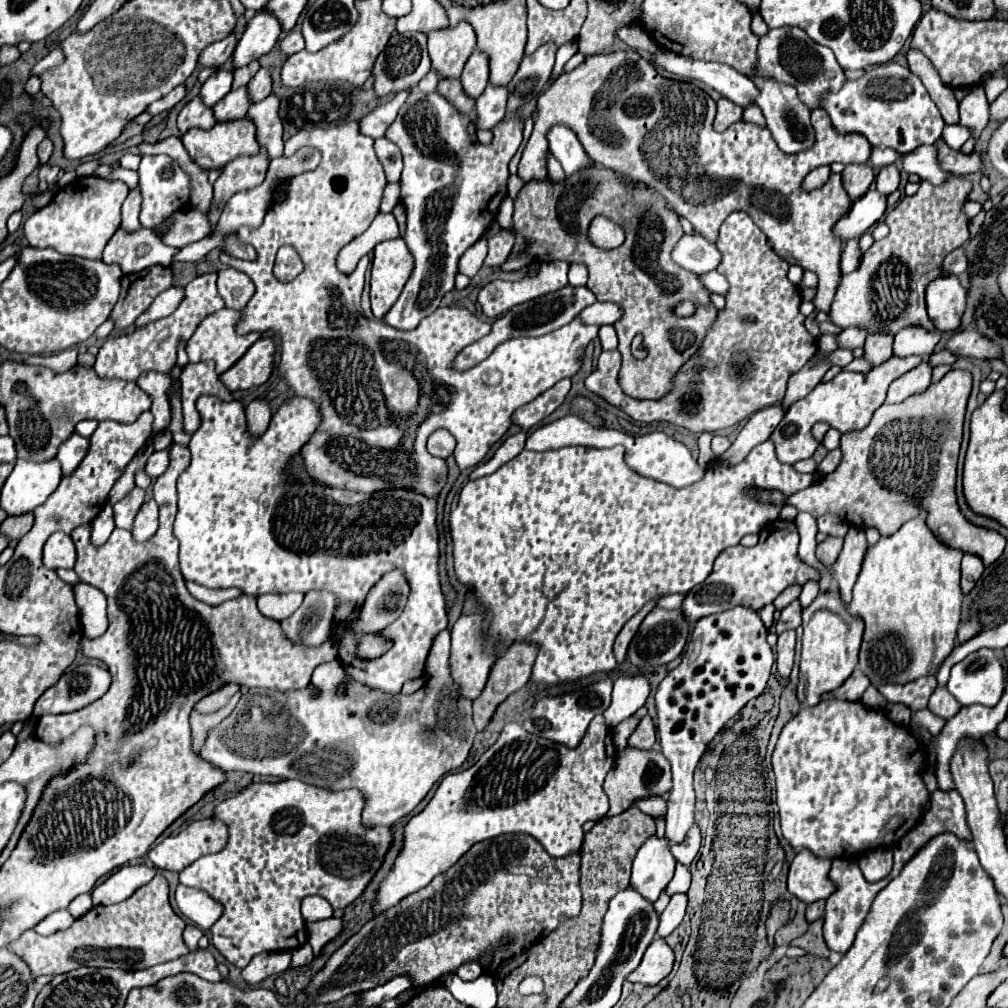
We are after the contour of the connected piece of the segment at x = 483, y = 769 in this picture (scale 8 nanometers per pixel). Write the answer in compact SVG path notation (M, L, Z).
M594 716L586 736L576 748L566 748L546 738L528 734L520 724L506 724L498 740L480 756L480 760L468 770L444 776L428 806L420 814L412 816L404 826L402 848L392 868L380 882L372 902L372 912L382 914L382 910L396 906L408 894L426 888L434 876L446 874L446 870L452 868L476 842L496 838L500 834L528 834L536 838L552 858L564 858L580 852L584 840L582 824L588 820L600 820L608 812L608 796L602 790L602 782L612 768L614 758L616 748L612 742L612 732L604 724L602 716Z

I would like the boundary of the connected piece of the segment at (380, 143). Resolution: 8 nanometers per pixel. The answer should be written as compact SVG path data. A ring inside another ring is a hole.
M378 138L374 142L374 148L376 148L378 160L384 166L388 182L396 182L400 178L400 172L402 172L402 154L400 154L398 146L392 144L388 138Z

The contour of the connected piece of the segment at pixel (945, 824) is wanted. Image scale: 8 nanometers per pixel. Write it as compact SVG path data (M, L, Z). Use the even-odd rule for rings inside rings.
M936 790L930 798L930 810L922 816L922 822L912 828L902 842L894 848L894 868L902 868L930 838L940 832L952 830L956 836L970 840L970 830L966 826L964 802L956 790L942 792Z

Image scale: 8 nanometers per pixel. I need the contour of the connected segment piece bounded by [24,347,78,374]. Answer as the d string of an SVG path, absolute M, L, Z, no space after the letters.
M75 347L69 348L67 350L62 350L62 352L56 352L56 354L50 354L50 356L28 356L24 360L24 364L32 364L32 366L46 366L50 368L52 372L66 372L70 370L72 366L77 364L78 350Z

